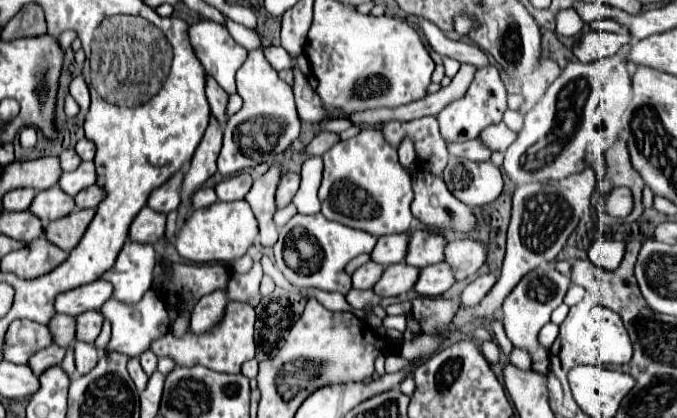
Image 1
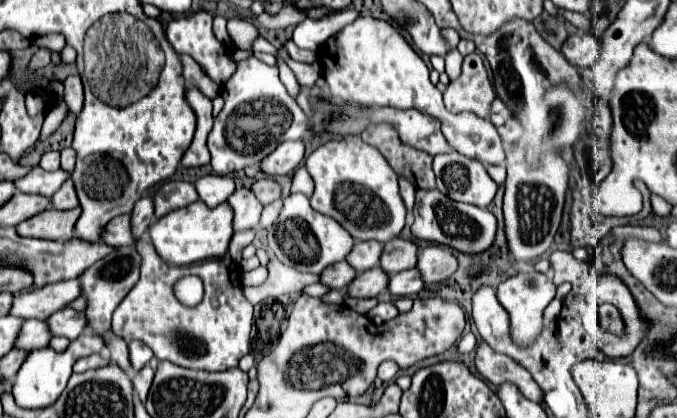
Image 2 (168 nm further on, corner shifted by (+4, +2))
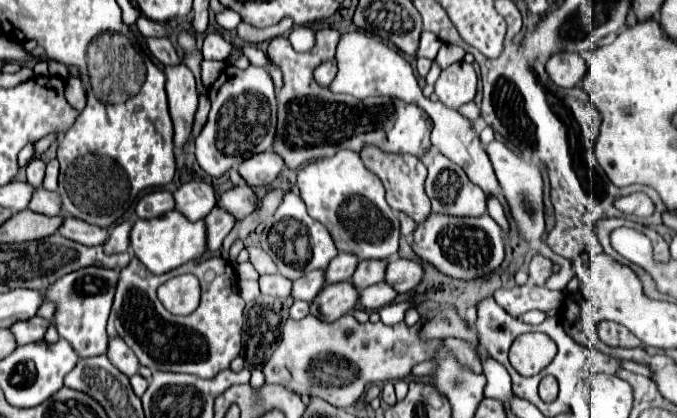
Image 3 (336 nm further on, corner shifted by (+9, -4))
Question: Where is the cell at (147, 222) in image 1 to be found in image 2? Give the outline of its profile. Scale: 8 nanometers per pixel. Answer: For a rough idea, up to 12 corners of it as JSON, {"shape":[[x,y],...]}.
{"shape":[[129,214],[113,218],[101,240],[109,246],[135,244]]}

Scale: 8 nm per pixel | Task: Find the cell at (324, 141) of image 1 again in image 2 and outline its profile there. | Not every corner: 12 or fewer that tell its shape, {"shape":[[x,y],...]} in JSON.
{"shape":[[303,140],[283,142],[261,160],[267,176],[291,174],[305,156]]}

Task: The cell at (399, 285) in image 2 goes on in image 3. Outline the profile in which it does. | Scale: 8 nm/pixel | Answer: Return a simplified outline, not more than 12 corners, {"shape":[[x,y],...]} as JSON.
{"shape":[[388,282],[360,290],[360,306],[380,310],[398,292]]}

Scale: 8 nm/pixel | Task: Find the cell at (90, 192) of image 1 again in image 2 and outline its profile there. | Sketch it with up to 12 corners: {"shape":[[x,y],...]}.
{"shape":[[71,180],[51,196],[51,206],[71,210],[79,206]]}

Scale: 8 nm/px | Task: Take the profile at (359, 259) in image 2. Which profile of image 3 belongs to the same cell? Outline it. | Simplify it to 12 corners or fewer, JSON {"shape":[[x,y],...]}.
{"shape":[[340,252],[326,268],[326,282],[352,278],[358,256]]}

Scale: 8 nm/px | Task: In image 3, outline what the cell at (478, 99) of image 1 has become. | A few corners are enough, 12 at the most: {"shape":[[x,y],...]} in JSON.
{"shape":[[468,62],[440,74],[434,92],[454,110],[472,102],[478,76]]}

